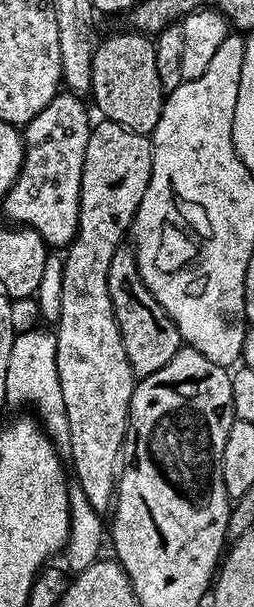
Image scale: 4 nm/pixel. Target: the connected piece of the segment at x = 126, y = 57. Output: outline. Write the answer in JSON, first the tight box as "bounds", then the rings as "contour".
{"bounds":[91,32,167,136],"contour":[[[128,32],[128,33],[129,34],[113,34],[110,36],[110,38],[102,37],[100,39],[100,41],[98,41],[97,50],[95,51],[95,53],[93,53],[93,63],[91,64],[91,99],[93,98],[93,102],[94,102],[94,103],[92,102],[92,105],[95,107],[95,110],[96,110],[95,105],[97,105],[97,110],[99,113],[101,113],[100,117],[102,119],[104,119],[104,121],[114,122],[115,124],[119,124],[123,128],[127,128],[131,132],[139,132],[140,134],[149,136],[149,135],[152,135],[153,129],[155,129],[155,127],[159,124],[159,116],[161,115],[161,109],[163,108],[163,104],[165,103],[167,94],[166,94],[166,91],[161,89],[161,85],[159,84],[159,72],[155,68],[155,48],[153,47],[154,39],[152,37],[146,36],[140,32]]]}

